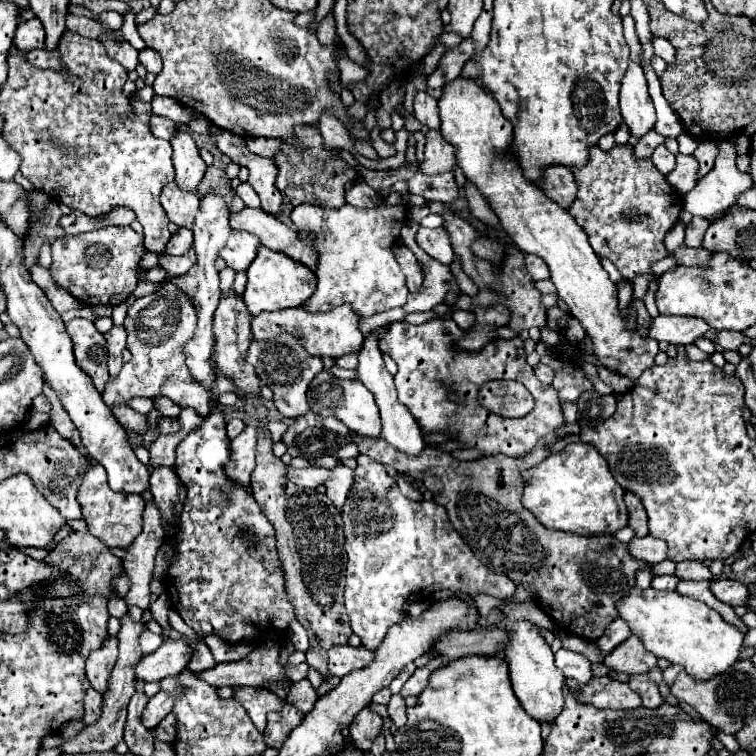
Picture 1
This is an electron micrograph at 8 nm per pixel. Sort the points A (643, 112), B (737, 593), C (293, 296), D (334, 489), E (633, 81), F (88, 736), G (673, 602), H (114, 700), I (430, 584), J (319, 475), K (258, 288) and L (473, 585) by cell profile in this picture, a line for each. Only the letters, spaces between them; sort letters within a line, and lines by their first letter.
A E
B
C K
D
F H
G
I L
J

